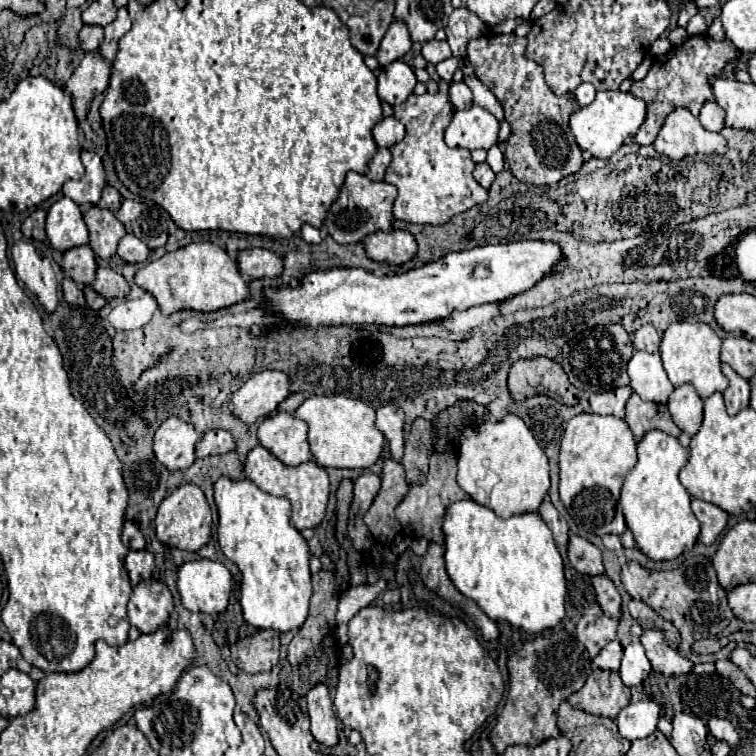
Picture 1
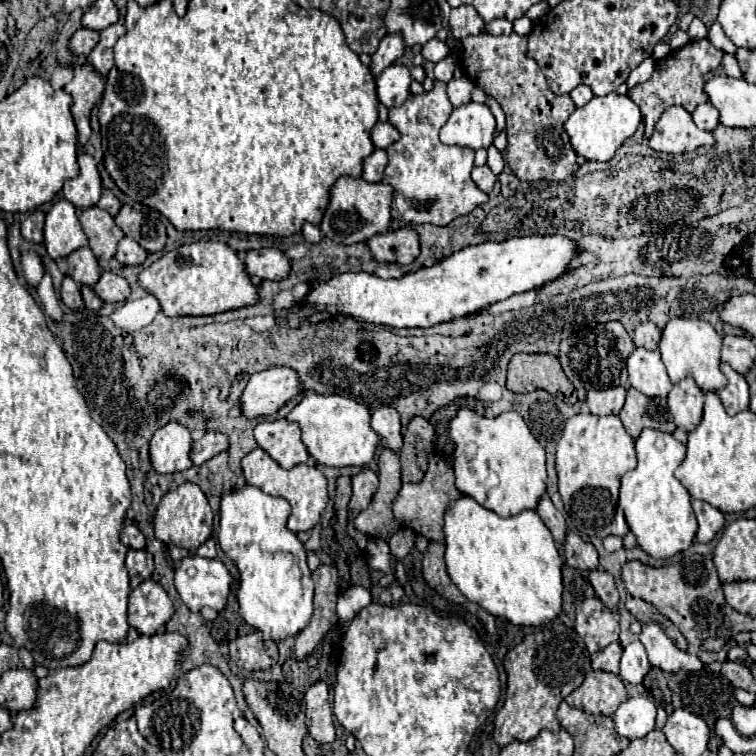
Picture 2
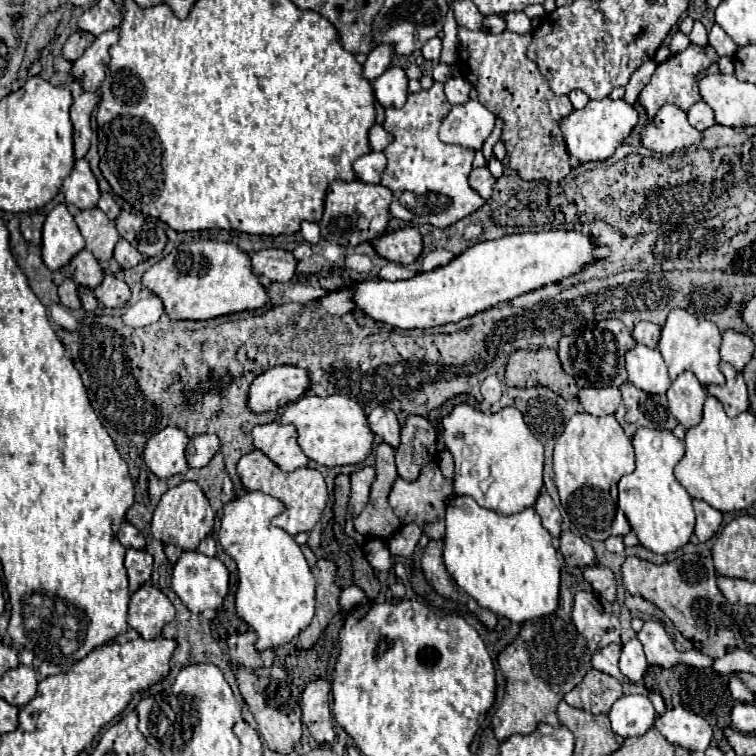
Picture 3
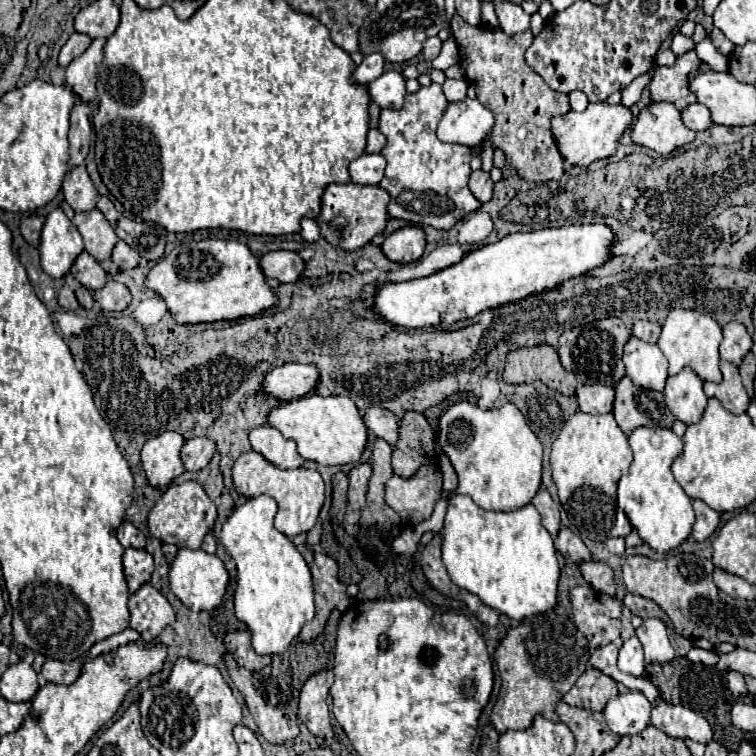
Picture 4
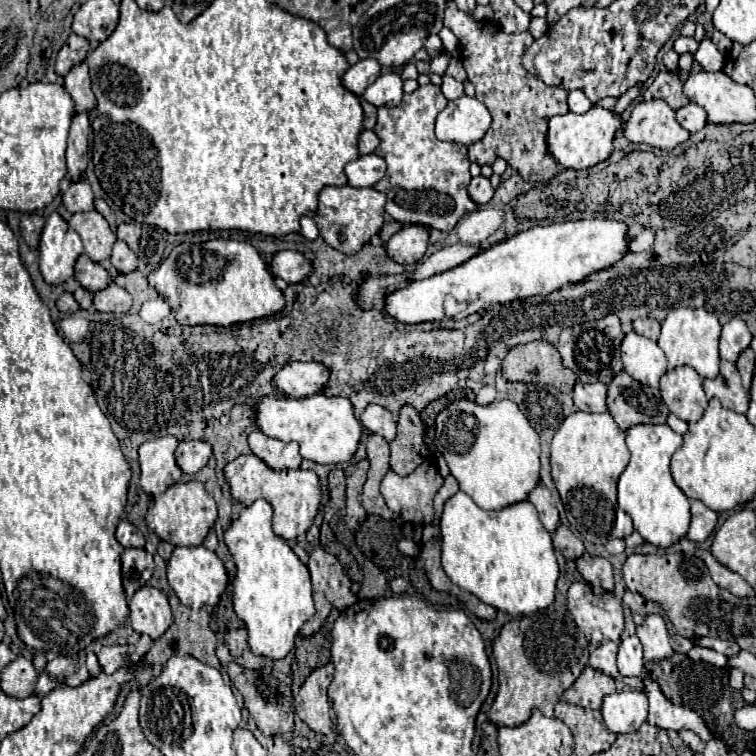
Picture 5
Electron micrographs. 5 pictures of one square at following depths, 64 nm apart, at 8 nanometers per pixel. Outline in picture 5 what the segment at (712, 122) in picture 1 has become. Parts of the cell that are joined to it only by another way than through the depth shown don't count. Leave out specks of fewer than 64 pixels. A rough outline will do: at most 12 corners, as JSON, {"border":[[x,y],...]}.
{"border":[[698,104],[676,110],[682,128],[694,134],[706,126],[706,112]]}

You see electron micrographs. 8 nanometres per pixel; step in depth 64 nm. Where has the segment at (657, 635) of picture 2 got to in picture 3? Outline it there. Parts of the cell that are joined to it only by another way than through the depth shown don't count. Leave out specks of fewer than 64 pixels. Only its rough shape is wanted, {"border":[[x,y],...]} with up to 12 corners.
{"border":[[656,620],[644,622],[638,640],[648,664],[672,668],[712,666],[712,658],[693,648],[678,652]]}

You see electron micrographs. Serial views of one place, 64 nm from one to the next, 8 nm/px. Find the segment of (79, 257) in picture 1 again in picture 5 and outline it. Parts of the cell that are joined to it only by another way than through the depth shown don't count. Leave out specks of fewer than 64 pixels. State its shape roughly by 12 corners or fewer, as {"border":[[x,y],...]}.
{"border":[[86,254],[76,260],[74,278],[90,292],[110,284],[108,272]]}

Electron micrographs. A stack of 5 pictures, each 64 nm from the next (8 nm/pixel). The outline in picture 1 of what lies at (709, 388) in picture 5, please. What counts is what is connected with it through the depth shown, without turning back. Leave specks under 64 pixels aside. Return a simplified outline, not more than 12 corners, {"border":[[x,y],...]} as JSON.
{"border":[[722,364],[730,386],[724,390],[728,414],[750,404],[750,384],[728,364]]}

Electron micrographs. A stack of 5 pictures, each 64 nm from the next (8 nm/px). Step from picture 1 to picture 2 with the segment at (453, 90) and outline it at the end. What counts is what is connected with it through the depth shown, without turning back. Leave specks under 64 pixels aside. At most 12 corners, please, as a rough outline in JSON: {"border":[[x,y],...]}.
{"border":[[468,78],[450,80],[448,96],[454,106],[468,104],[474,84]]}

